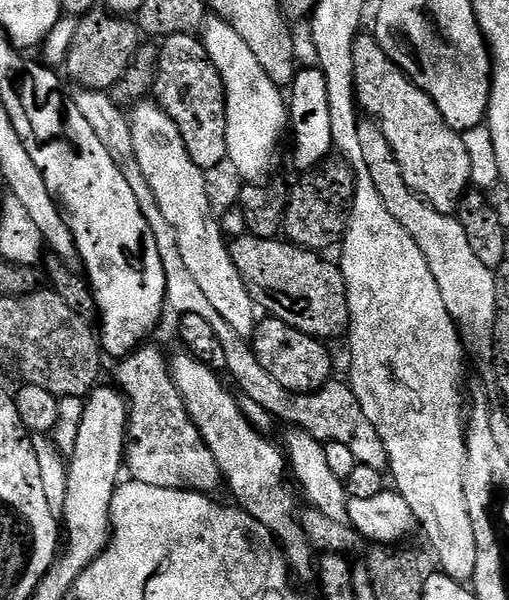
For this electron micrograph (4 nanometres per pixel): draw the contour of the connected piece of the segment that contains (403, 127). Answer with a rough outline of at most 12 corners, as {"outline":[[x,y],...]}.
{"outline":[[376,35],[353,47],[360,111],[415,195],[448,216],[471,158]]}

